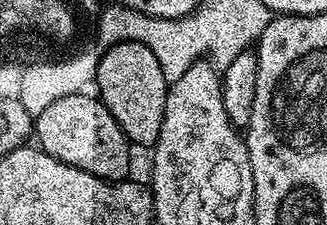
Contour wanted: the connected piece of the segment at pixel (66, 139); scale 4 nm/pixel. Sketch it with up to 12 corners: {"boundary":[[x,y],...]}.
{"boundary":[[100,99],[34,117],[42,151],[102,180],[130,173],[132,145]]}

